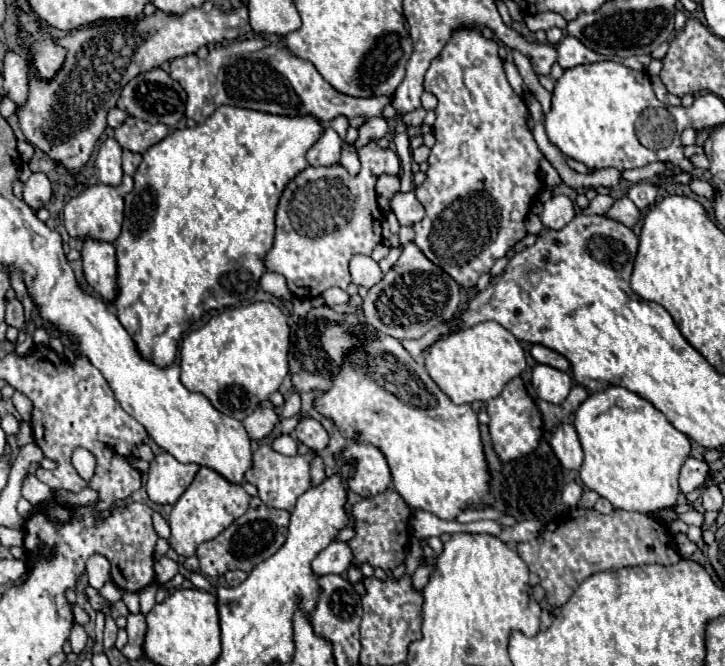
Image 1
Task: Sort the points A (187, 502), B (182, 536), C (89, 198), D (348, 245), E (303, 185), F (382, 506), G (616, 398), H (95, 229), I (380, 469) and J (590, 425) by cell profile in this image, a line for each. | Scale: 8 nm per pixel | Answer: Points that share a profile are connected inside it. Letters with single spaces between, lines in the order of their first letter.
A B
C H
D E
F
G J
I

